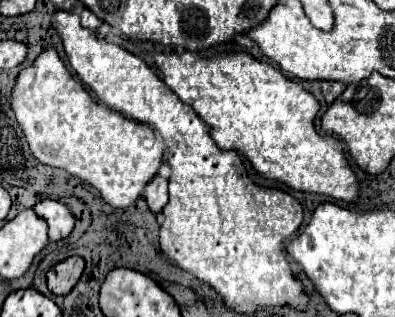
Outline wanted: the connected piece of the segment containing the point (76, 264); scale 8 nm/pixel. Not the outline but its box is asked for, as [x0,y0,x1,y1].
[46,256,84,296]

